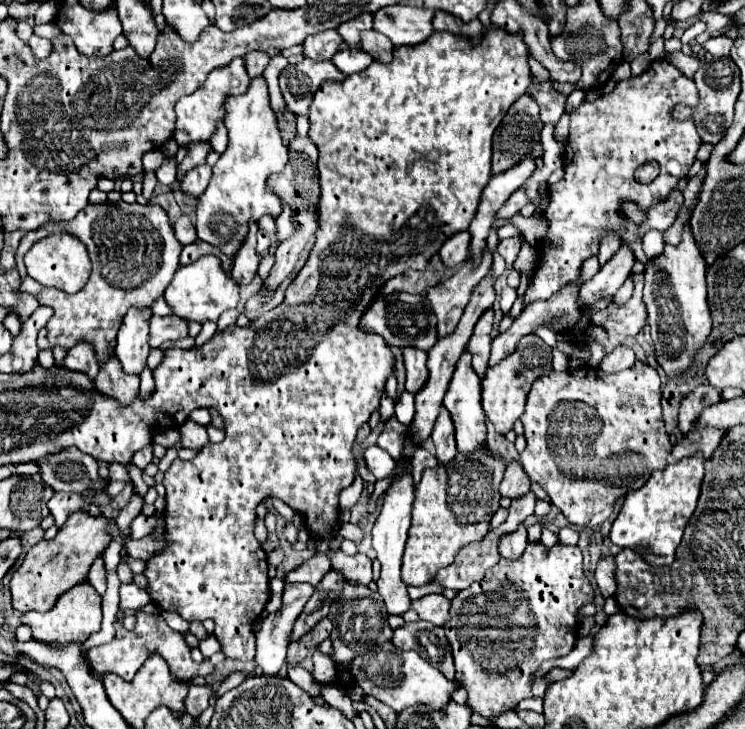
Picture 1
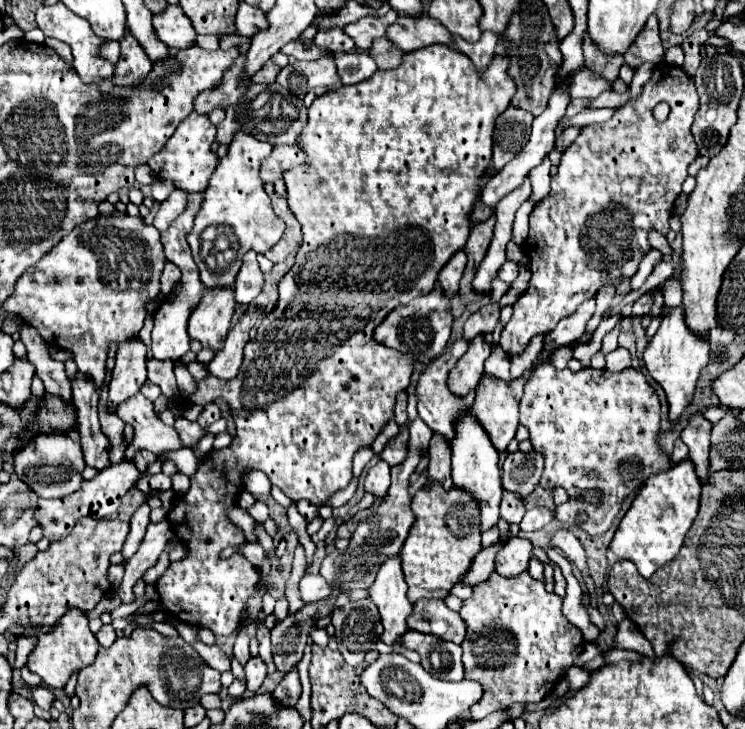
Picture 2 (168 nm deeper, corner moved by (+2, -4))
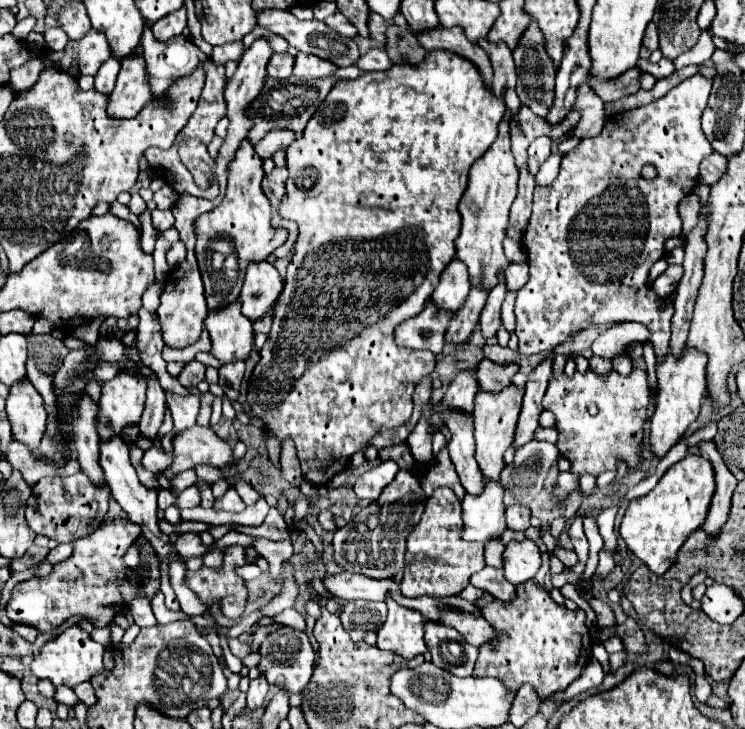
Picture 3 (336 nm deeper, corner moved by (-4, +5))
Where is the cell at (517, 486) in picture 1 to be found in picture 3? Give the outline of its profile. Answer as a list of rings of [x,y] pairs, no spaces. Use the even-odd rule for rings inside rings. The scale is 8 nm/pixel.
[[[510,505],[506,509],[506,523],[510,529],[524,531],[530,527],[530,509],[526,505]]]

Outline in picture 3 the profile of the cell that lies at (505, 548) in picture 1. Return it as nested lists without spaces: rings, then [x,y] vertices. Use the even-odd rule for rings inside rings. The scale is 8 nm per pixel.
[[[532,539],[524,541],[510,541],[504,549],[504,577],[520,585],[528,579],[534,579],[540,567],[540,549]]]

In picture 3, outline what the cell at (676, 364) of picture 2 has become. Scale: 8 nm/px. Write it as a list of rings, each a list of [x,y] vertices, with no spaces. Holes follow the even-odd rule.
[[[684,347],[678,357],[674,357],[672,351],[668,351],[666,359],[656,365],[658,399],[656,399],[656,413],[652,415],[650,443],[652,451],[658,457],[664,457],[668,449],[678,443],[688,425],[698,417],[702,397],[706,395],[706,363],[708,355],[704,355],[694,347]]]

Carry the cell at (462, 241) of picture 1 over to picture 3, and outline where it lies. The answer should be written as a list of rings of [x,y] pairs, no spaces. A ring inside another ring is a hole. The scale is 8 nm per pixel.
[[[452,259],[452,263],[442,271],[440,285],[432,293],[432,299],[438,307],[456,311],[460,309],[460,303],[464,303],[468,291],[470,291],[468,267],[464,267],[460,259]]]

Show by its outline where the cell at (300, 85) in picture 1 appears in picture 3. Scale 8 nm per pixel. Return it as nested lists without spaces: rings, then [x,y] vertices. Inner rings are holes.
[[[298,53],[294,59],[294,77],[298,79],[318,79],[318,77],[328,77],[336,71],[336,65],[320,59],[316,55],[306,55]]]

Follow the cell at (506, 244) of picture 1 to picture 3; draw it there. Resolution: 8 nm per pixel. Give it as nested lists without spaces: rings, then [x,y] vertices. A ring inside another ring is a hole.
[[[510,263],[506,269],[506,287],[508,291],[518,291],[528,281],[528,263]]]

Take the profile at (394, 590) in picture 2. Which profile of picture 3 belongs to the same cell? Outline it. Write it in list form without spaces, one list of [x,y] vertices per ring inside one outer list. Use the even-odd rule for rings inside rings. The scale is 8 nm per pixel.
[[[392,595],[386,597],[386,605],[388,605],[388,619],[378,631],[376,645],[386,651],[396,651],[398,655],[404,655],[406,659],[424,655],[428,649],[422,639],[424,617],[420,615],[420,611],[398,605],[392,599]]]

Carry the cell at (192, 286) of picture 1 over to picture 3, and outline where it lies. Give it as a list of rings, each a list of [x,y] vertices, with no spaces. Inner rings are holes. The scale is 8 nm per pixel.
[[[234,301],[230,305],[220,307],[218,311],[210,309],[206,319],[204,319],[204,327],[210,333],[212,339],[212,355],[220,361],[220,363],[230,363],[236,359],[246,359],[250,349],[252,349],[252,321],[240,313],[240,301]]]

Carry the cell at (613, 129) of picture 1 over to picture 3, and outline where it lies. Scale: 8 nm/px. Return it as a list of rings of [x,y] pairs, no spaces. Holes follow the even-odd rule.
[[[692,75],[652,103],[608,117],[600,135],[580,139],[580,143],[562,157],[558,177],[550,187],[542,189],[540,199],[534,195],[530,225],[522,239],[528,255],[530,279],[518,291],[514,307],[518,351],[522,355],[552,351],[572,333],[588,327],[590,323],[602,325],[624,321],[600,333],[592,343],[594,355],[612,359],[622,355],[630,343],[644,343],[650,337],[656,349],[656,359],[664,359],[670,345],[672,303],[664,305],[666,299],[652,295],[650,287],[646,287],[646,279],[650,267],[664,255],[664,241],[678,237],[680,231],[686,241],[692,227],[697,225],[700,202],[692,189],[698,183],[700,161],[712,153],[712,147],[700,129],[700,115],[706,107],[710,87],[712,79]],[[644,165],[656,167],[656,177],[652,181],[646,181],[640,175]]]

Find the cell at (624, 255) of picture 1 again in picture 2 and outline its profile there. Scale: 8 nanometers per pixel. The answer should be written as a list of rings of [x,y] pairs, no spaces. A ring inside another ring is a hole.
[[[592,298],[592,300],[586,300],[586,302],[576,310],[576,314],[560,320],[558,326],[556,326],[556,330],[550,332],[550,334],[544,338],[544,348],[542,348],[540,356],[538,356],[538,360],[540,360],[540,362],[550,362],[550,356],[552,356],[558,348],[568,346],[568,344],[572,344],[576,338],[580,338],[580,336],[584,334],[584,330],[586,330],[586,322],[592,318],[594,310],[596,310],[596,300]]]

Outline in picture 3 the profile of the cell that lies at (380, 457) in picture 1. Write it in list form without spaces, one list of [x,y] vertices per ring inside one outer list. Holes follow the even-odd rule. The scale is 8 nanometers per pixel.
[[[380,461],[376,467],[366,471],[354,483],[354,493],[360,499],[378,499],[380,491],[394,479],[398,465],[392,461]]]

